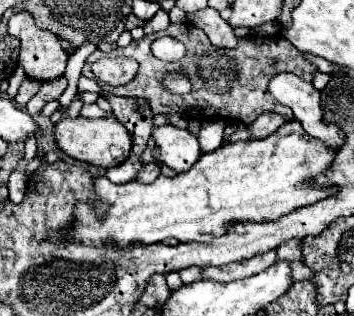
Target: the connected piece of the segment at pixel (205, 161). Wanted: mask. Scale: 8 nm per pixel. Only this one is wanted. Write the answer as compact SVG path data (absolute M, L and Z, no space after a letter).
M291 120L267 138L235 142L229 146L221 146L215 152L203 154L189 172L177 174L173 178L159 176L151 184L143 184L137 180L125 182L125 184L113 184L107 178L97 178L95 192L103 202L109 202L109 210L105 216L97 216L93 206L79 202L75 206L75 222L73 222L71 234L75 236L75 242L81 242L81 244L93 244L93 246L109 244L109 246L119 246L119 248L127 248L135 240L139 240L145 246L163 242L165 238L177 238L179 242L191 242L191 240L207 242L215 236L221 236L231 222L277 220L279 216L285 216L301 206L315 204L317 200L323 200L335 194L335 188L315 188L307 184L309 178L317 176L319 172L325 172L331 166L333 158L335 158L333 150L327 150L323 142L309 138L303 132L301 124L297 120Z

